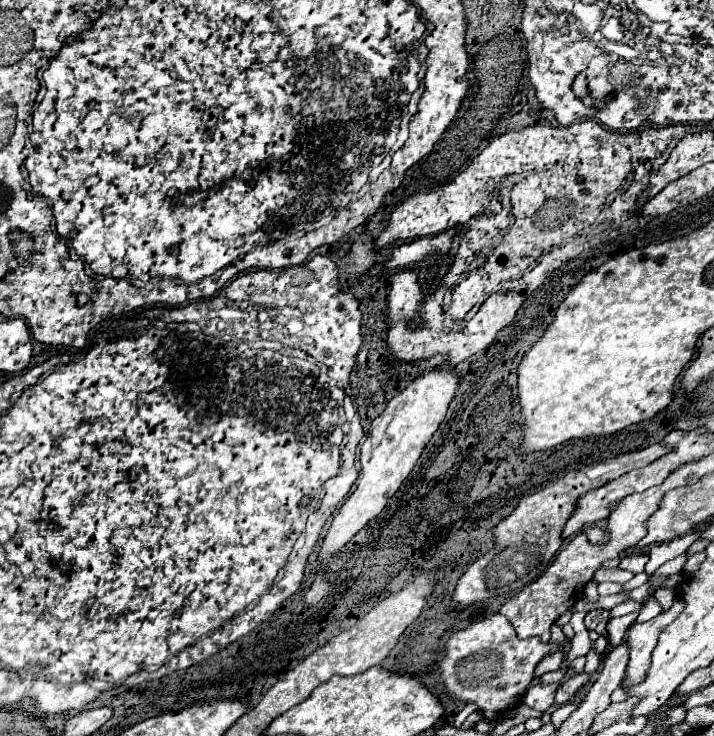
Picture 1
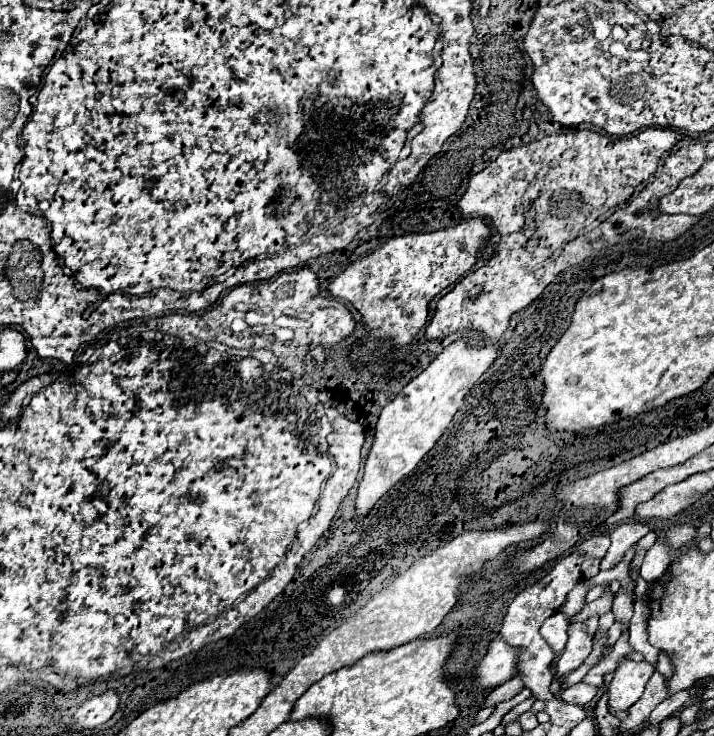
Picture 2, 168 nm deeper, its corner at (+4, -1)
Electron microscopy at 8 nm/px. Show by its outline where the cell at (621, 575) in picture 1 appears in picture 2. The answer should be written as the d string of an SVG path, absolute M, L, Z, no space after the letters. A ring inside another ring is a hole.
M574 621L568 627L568 643L556 661L556 675L564 675L582 665L592 651L592 635L586 631L584 621Z

